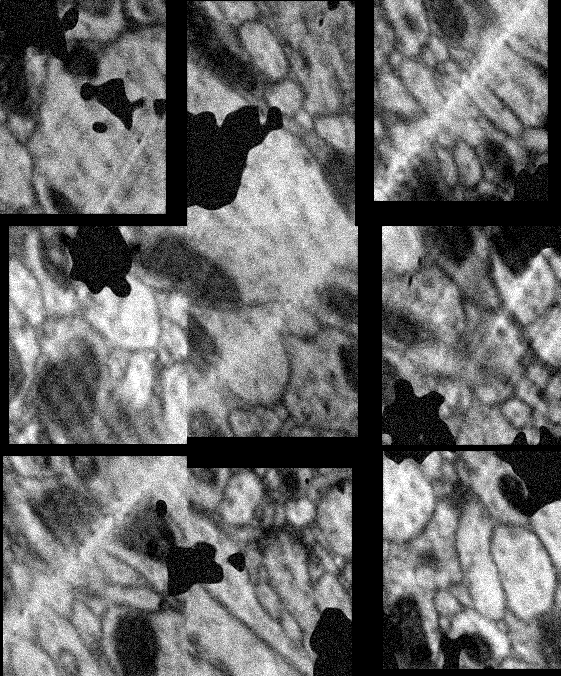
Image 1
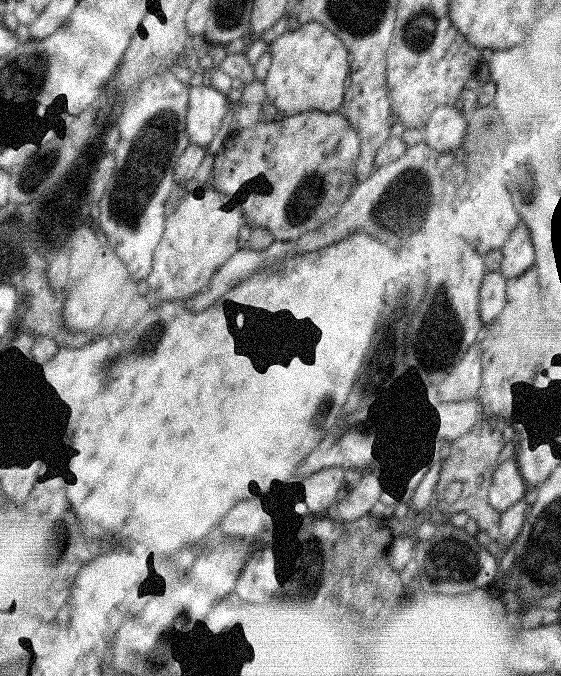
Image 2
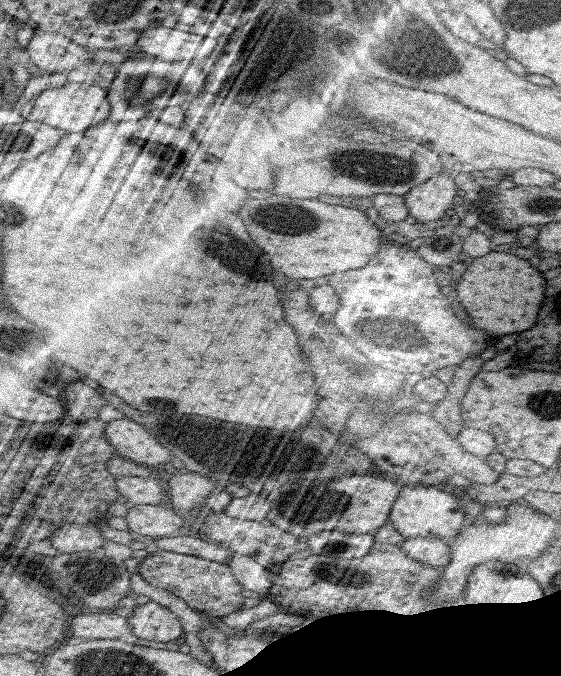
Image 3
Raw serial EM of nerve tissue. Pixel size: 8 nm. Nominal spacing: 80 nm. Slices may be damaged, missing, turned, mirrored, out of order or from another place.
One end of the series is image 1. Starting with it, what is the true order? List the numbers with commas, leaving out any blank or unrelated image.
1, 3, 2

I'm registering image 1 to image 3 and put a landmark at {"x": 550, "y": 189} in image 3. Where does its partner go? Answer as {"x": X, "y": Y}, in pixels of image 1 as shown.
{"x": 288, "y": 607}

